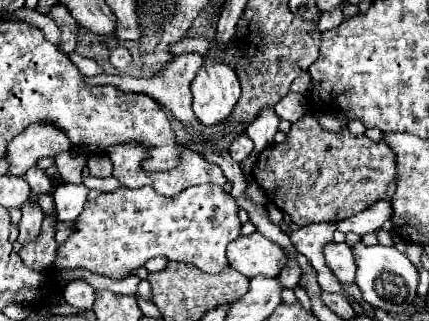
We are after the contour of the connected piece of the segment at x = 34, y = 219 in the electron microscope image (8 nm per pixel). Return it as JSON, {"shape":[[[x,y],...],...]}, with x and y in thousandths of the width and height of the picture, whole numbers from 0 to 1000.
{"shape":[[[58,626],[54,645],[49,645],[49,695],[44,695],[44,757],[58,757],[58,751],[72,751],[91,732],[91,713],[96,713],[96,688],[105,676],[100,651],[82,632],[82,626]]]}

